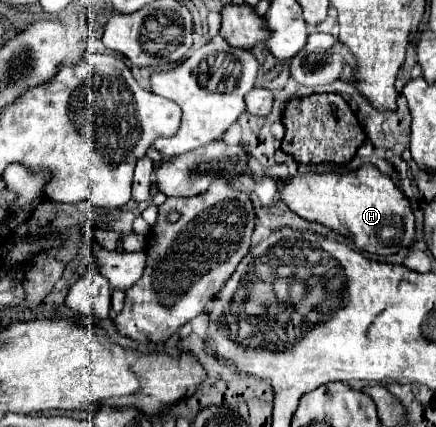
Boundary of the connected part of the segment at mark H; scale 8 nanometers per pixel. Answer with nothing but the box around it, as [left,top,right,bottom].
[282,165,414,255]

